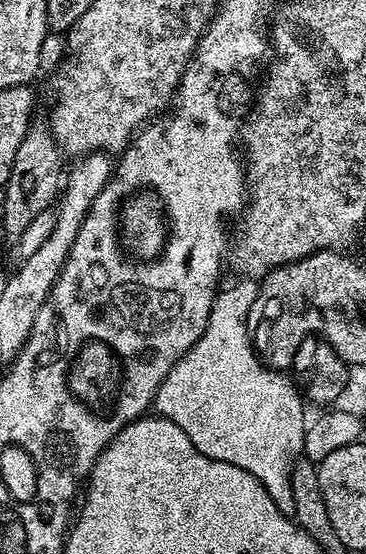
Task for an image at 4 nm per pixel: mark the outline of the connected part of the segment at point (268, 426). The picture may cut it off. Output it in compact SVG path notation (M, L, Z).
M254 280L242 281L246 282L238 282L227 290L225 287L215 297L208 324L200 340L196 340L194 347L168 372L156 392L153 409L161 417L172 420L176 428L182 428L188 440L192 440L192 444L204 456L232 464L236 468L244 468L244 472L256 476L256 480L260 480L260 484L272 496L280 512L292 516L296 512L296 500L292 498L290 467L303 453L308 417L302 411L303 395L298 386L283 371L263 366L261 358L254 352L246 321L258 295L259 283Z

